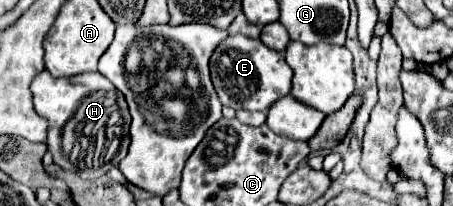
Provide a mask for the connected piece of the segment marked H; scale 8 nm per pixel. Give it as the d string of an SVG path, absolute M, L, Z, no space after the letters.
M47 70L31 82L35 112L49 122L47 146L53 162L79 172L83 180L107 174L129 150L131 116L121 92L99 72L83 72L69 78L53 78Z

